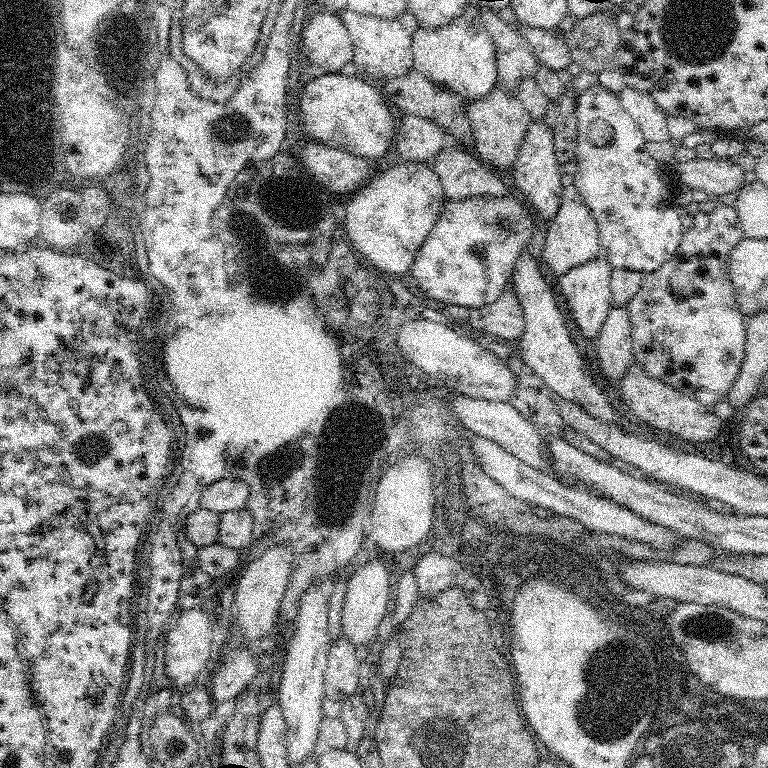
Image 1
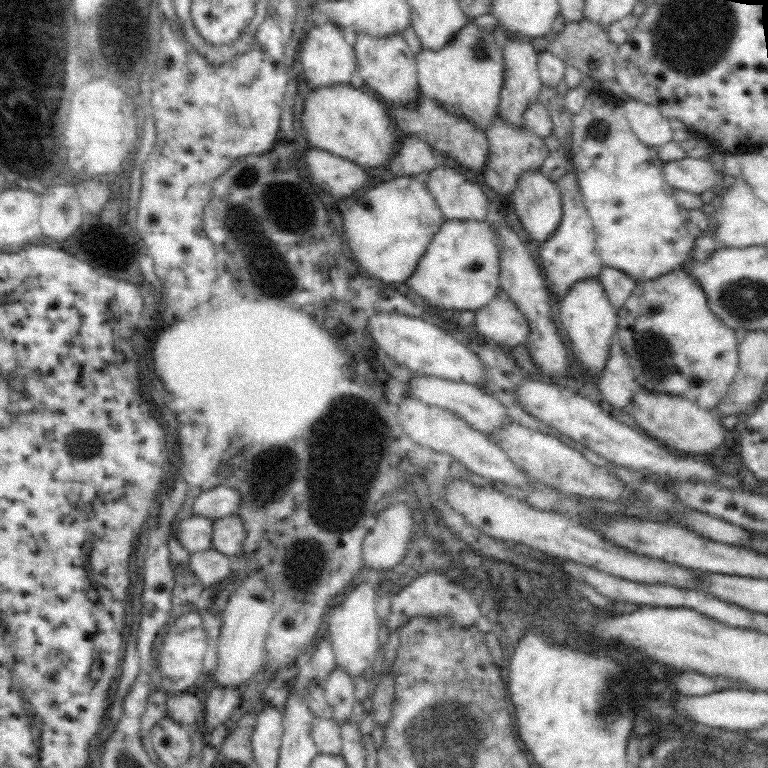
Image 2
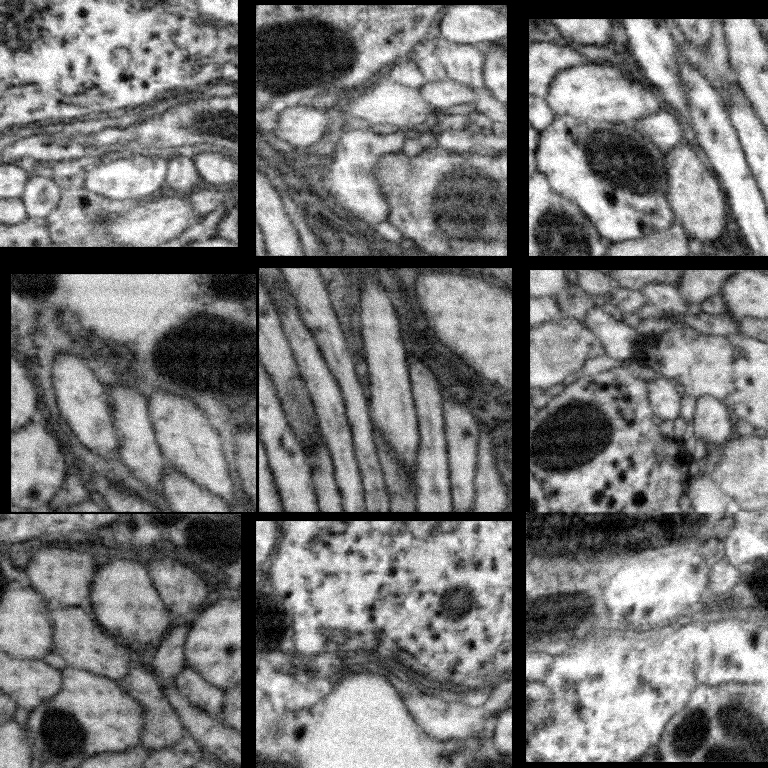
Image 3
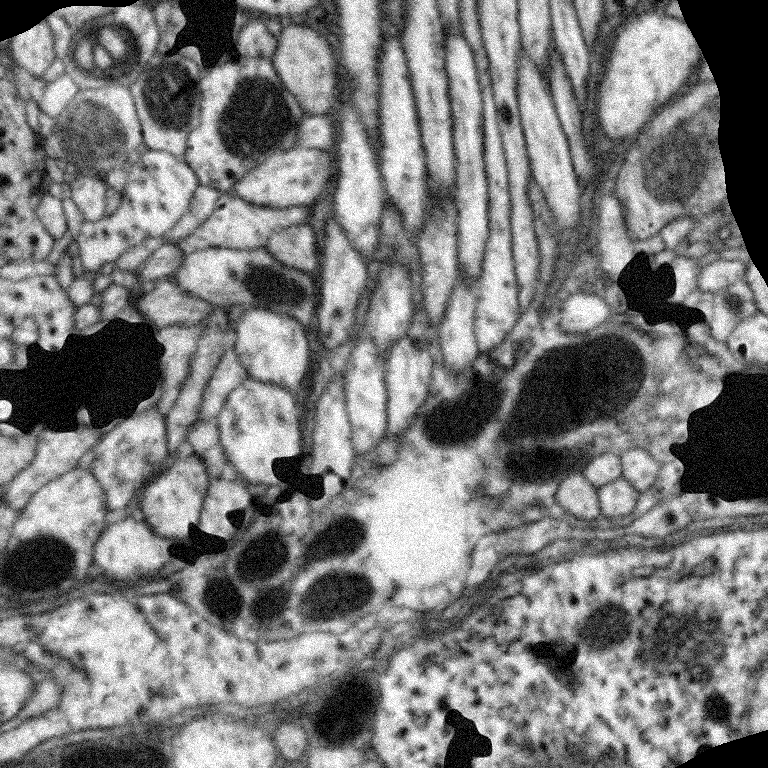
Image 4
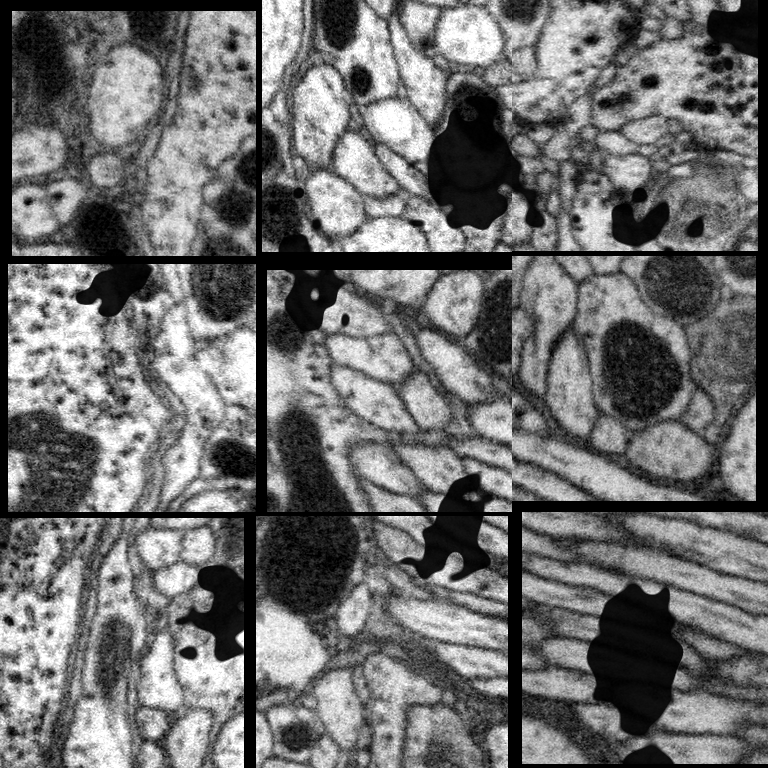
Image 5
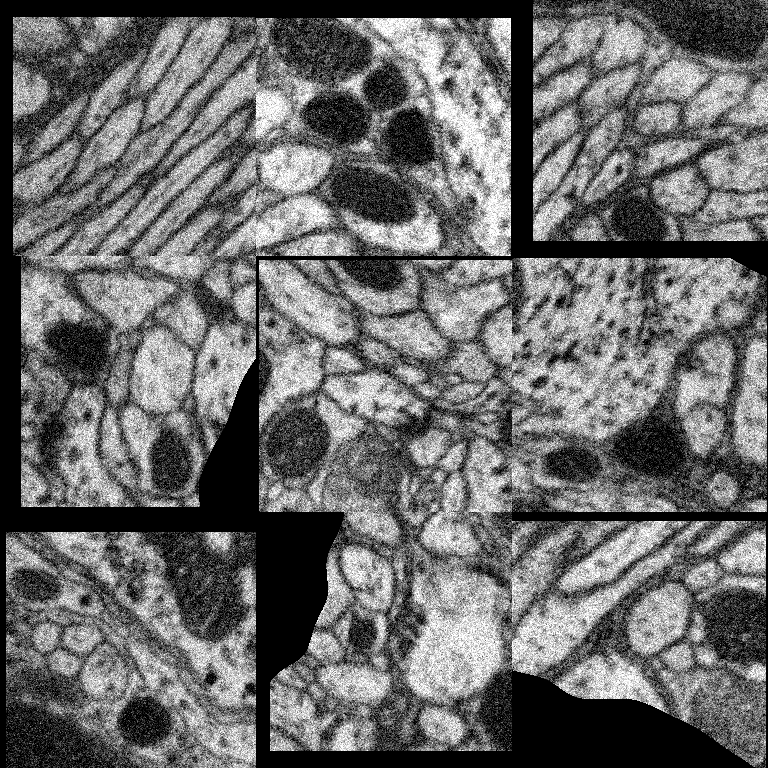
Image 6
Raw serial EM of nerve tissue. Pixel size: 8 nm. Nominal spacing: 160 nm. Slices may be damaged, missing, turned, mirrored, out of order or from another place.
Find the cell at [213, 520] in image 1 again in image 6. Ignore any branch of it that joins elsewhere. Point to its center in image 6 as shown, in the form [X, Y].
[80, 638]

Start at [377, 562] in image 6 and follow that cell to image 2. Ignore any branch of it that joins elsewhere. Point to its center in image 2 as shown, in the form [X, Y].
[268, 733]

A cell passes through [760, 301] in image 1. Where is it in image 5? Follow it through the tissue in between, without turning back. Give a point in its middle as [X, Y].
[674, 282]

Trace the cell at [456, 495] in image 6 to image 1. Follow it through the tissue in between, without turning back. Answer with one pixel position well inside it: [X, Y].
[653, 121]

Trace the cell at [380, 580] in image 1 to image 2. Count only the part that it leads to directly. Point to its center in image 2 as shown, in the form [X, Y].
[353, 629]

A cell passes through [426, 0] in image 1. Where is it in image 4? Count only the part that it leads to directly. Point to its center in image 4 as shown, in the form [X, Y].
[60, 446]

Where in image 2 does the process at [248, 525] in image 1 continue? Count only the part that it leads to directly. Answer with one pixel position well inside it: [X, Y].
[228, 537]

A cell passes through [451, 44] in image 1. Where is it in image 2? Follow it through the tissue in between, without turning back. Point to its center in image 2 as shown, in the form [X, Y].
[467, 78]

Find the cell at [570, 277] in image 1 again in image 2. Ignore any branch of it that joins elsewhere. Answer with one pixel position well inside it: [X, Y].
[590, 321]

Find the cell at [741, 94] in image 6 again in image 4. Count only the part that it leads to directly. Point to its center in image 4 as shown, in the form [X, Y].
[365, 398]

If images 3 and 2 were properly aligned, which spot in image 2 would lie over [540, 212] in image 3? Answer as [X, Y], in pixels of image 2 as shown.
[708, 283]

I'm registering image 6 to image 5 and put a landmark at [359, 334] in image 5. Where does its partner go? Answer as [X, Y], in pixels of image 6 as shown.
[715, 113]

